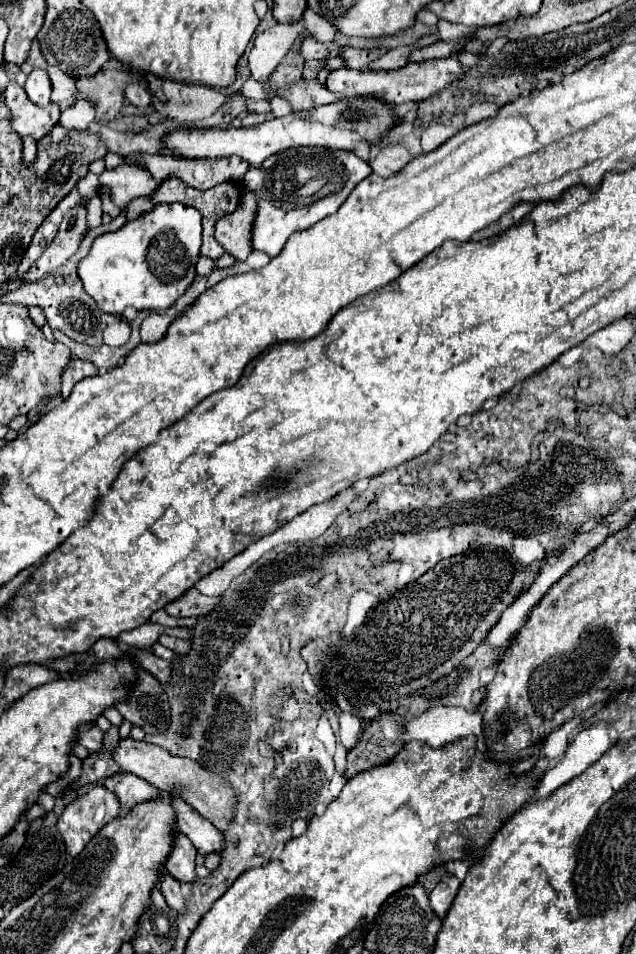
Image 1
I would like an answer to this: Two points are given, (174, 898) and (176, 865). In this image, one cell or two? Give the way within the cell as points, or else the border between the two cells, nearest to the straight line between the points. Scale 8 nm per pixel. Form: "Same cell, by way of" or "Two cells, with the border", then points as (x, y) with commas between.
Two cells, with the border (164, 871), (168, 872), (169, 876), (173, 877), (173, 880), (179, 881), (181, 884)

